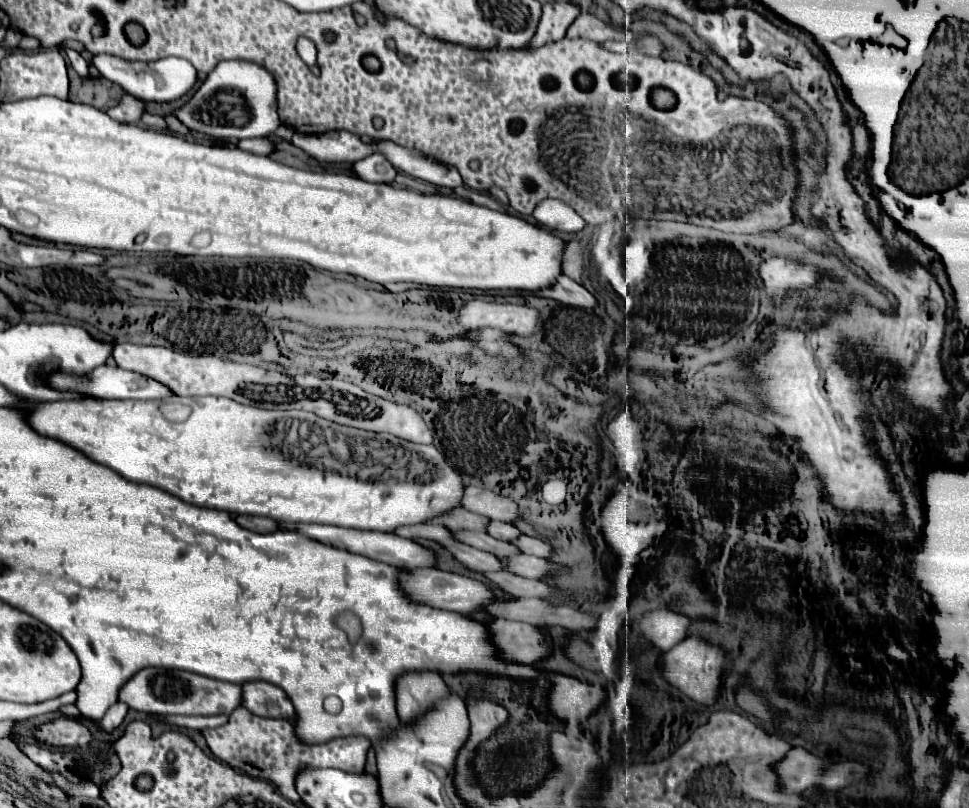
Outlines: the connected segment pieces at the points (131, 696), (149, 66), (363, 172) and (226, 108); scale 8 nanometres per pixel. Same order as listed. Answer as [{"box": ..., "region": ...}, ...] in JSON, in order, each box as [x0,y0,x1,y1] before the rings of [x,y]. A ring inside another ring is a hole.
[{"box":[118,667,240,715],"region":[[[148,667],[138,671],[122,689],[118,701],[124,701],[130,709],[158,715],[230,715],[240,707],[240,685],[216,681],[198,673],[178,669]]]},{"box":[92,53,198,103],"region":[[[102,53],[102,55],[96,55],[92,63],[100,71],[102,77],[118,83],[128,93],[132,93],[144,101],[156,101],[156,103],[176,101],[176,99],[184,97],[198,81],[198,73],[196,73],[194,65],[190,65],[186,59],[178,59],[178,57],[166,57],[166,59],[152,61],[152,63],[140,63],[140,61],[124,61],[120,57]]]},{"box":[354,153,396,183],"region":[[[374,153],[370,157],[364,157],[364,161],[356,161],[354,173],[370,183],[392,183],[396,177],[396,169],[392,169],[390,161],[386,161],[382,153]]]},{"box":[176,61,280,139],"region":[[[220,61],[194,97],[176,111],[176,117],[192,131],[222,139],[266,137],[280,125],[276,111],[276,83],[264,67],[248,61]]]}]

